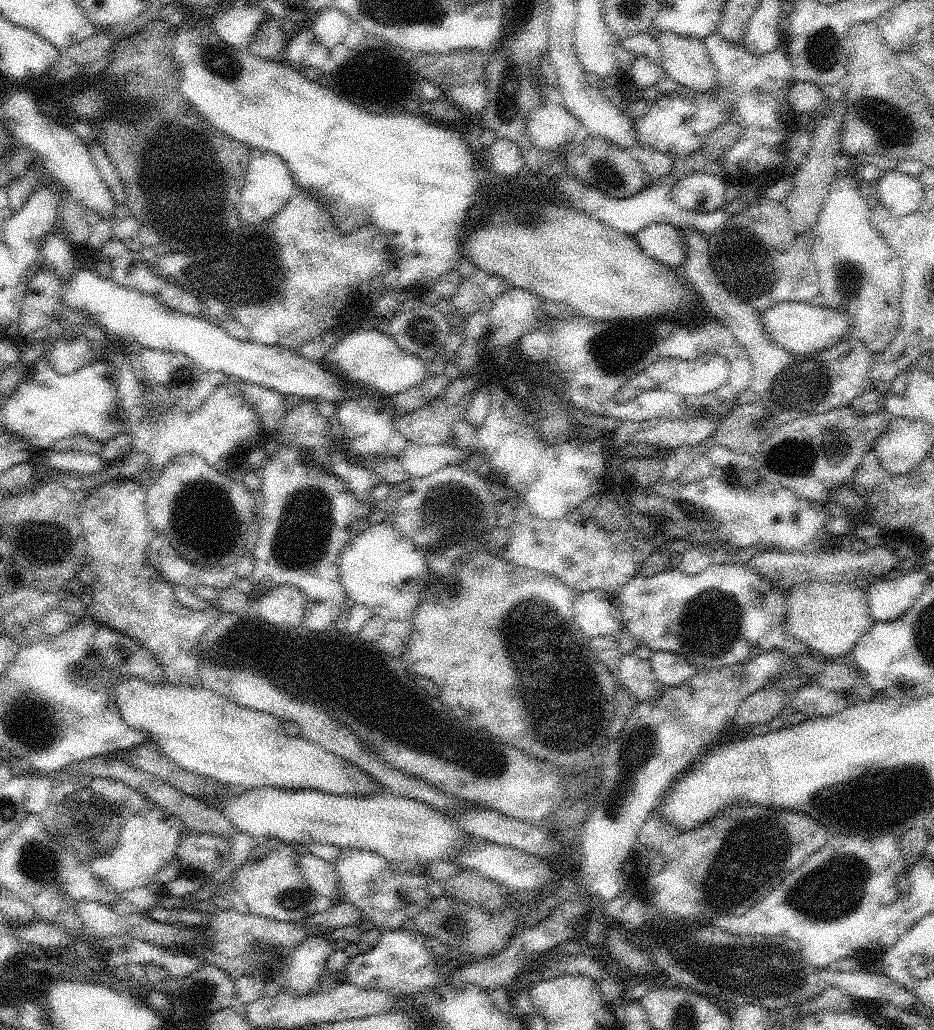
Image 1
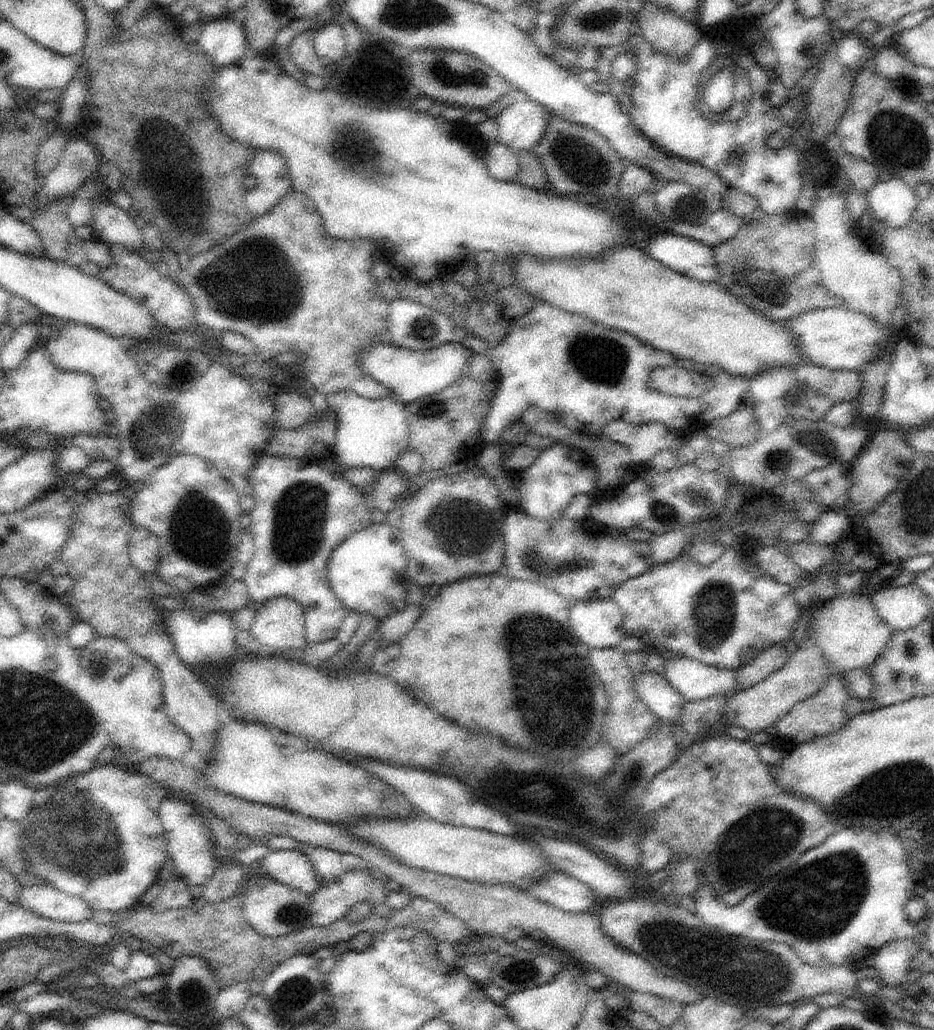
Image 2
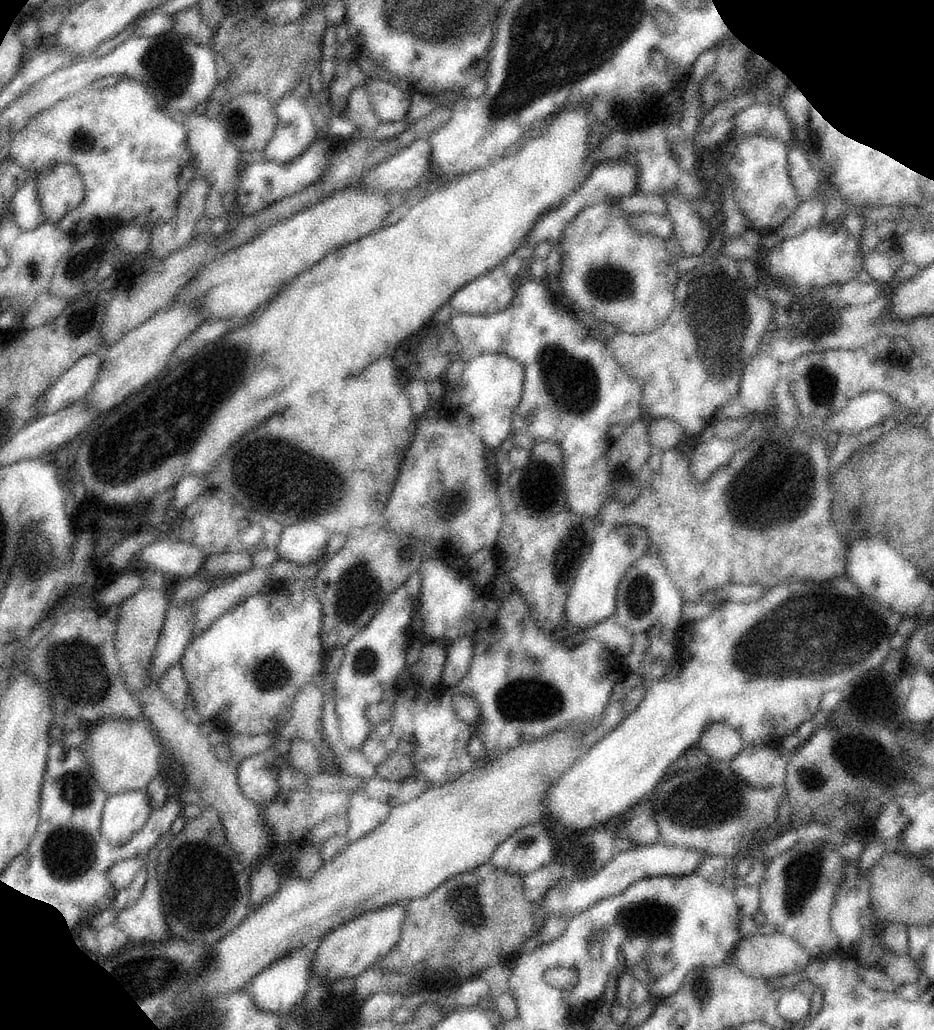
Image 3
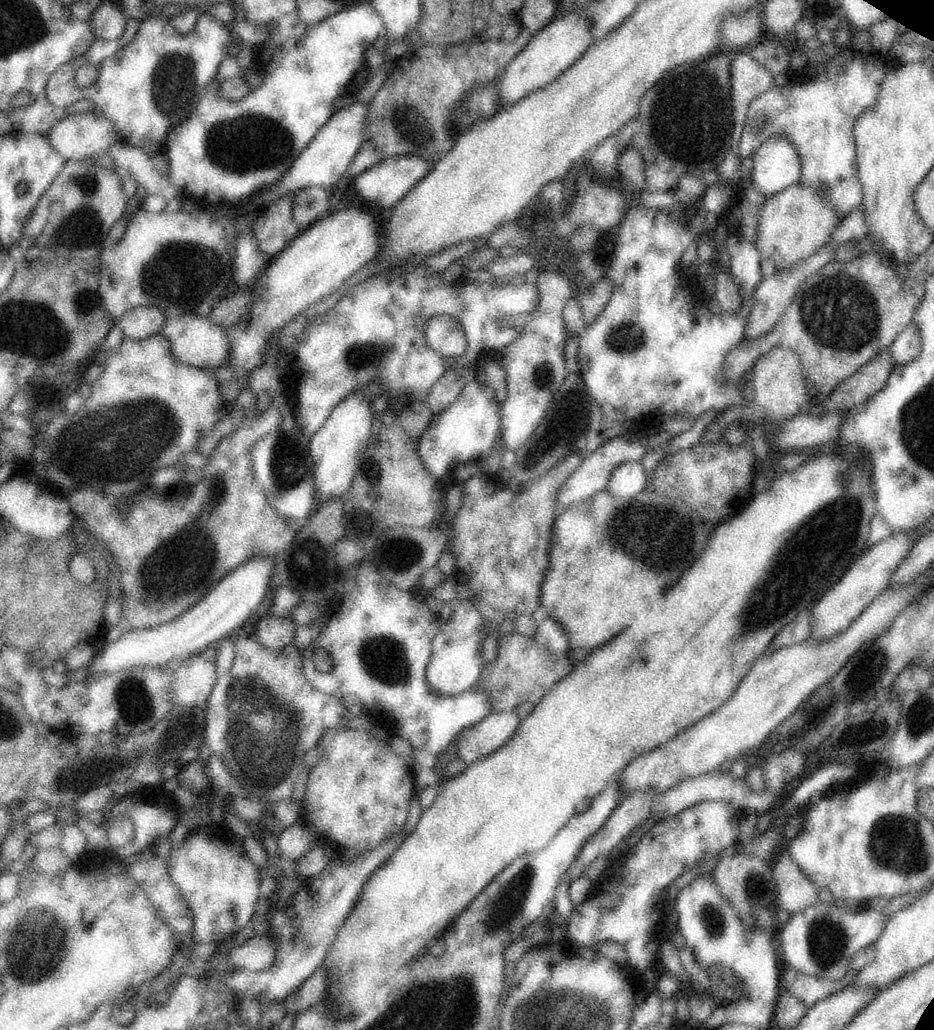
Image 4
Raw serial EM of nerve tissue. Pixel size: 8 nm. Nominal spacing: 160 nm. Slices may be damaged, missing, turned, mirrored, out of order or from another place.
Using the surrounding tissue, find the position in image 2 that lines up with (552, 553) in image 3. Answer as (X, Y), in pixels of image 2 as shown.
(447, 424)

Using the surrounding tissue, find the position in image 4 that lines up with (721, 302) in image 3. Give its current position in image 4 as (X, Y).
(243, 760)

